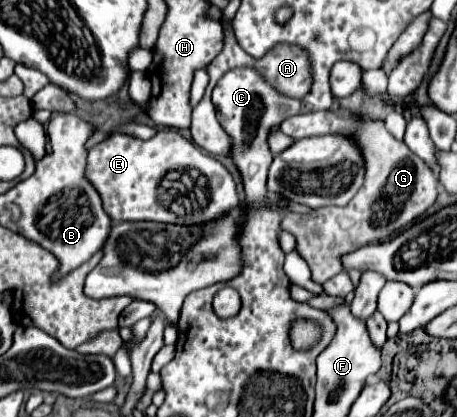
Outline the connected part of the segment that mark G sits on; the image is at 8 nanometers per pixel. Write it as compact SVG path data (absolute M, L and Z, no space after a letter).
M345 109L337 111L313 111L303 115L293 115L283 121L283 133L293 139L329 135L329 133L351 133L359 137L363 145L363 157L367 161L367 177L363 189L351 199L347 207L319 207L311 213L283 213L283 229L297 237L297 251L309 263L313 281L323 285L335 275L335 259L343 253L351 253L363 245L385 241L395 237L397 229L411 227L421 219L437 199L437 177L435 173L415 157L405 143L395 141L387 133L381 121L355 123L351 113Z

